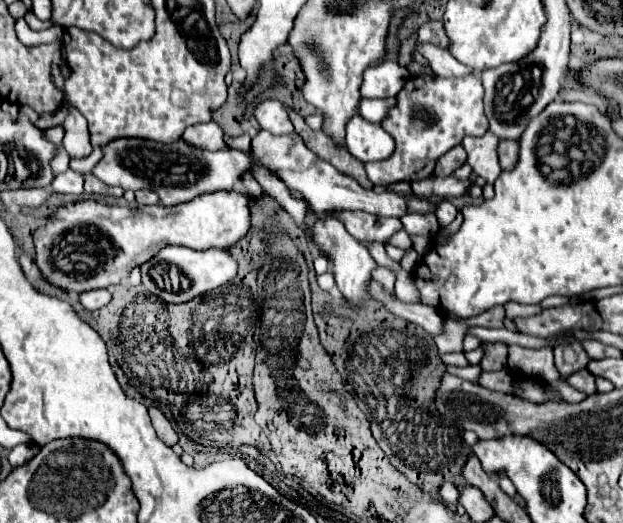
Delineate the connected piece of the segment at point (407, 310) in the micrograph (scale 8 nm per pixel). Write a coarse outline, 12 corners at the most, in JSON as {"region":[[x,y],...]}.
{"region":[[385,294],[387,310],[425,328],[443,332],[443,316],[425,304],[405,304]]}

